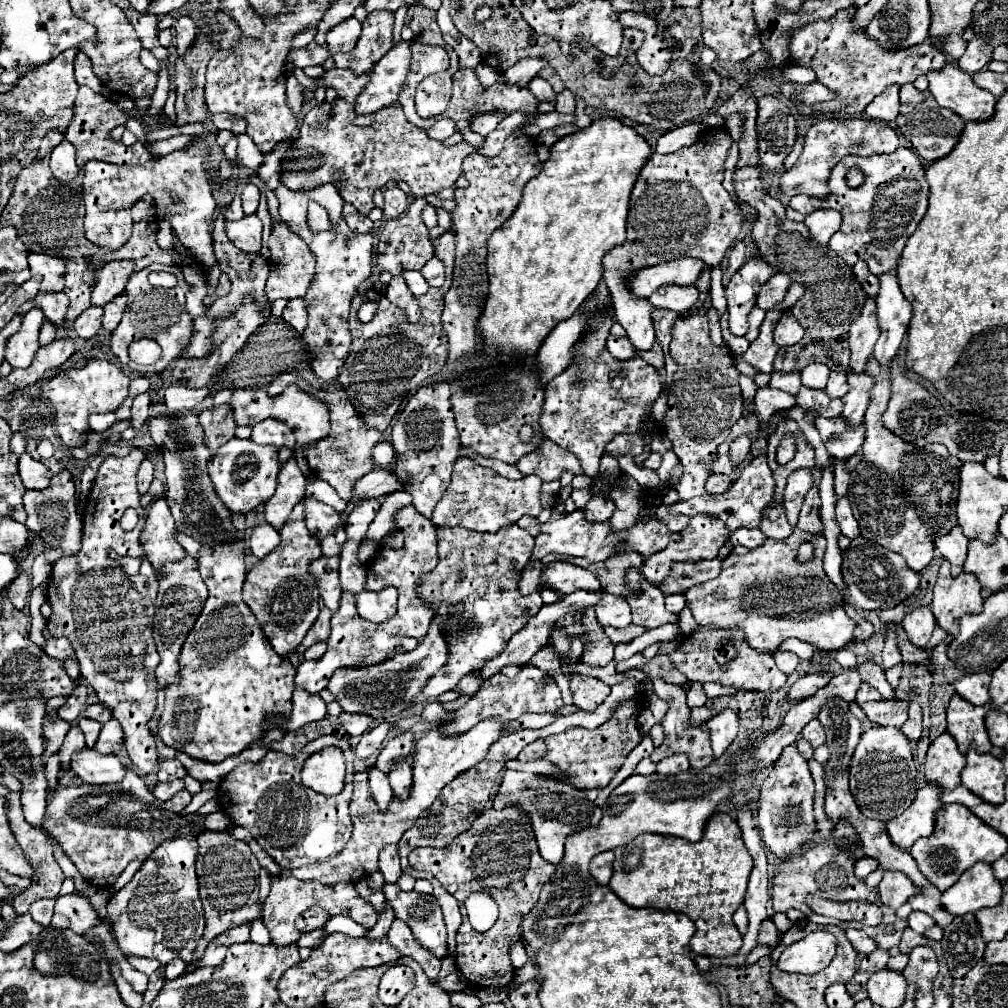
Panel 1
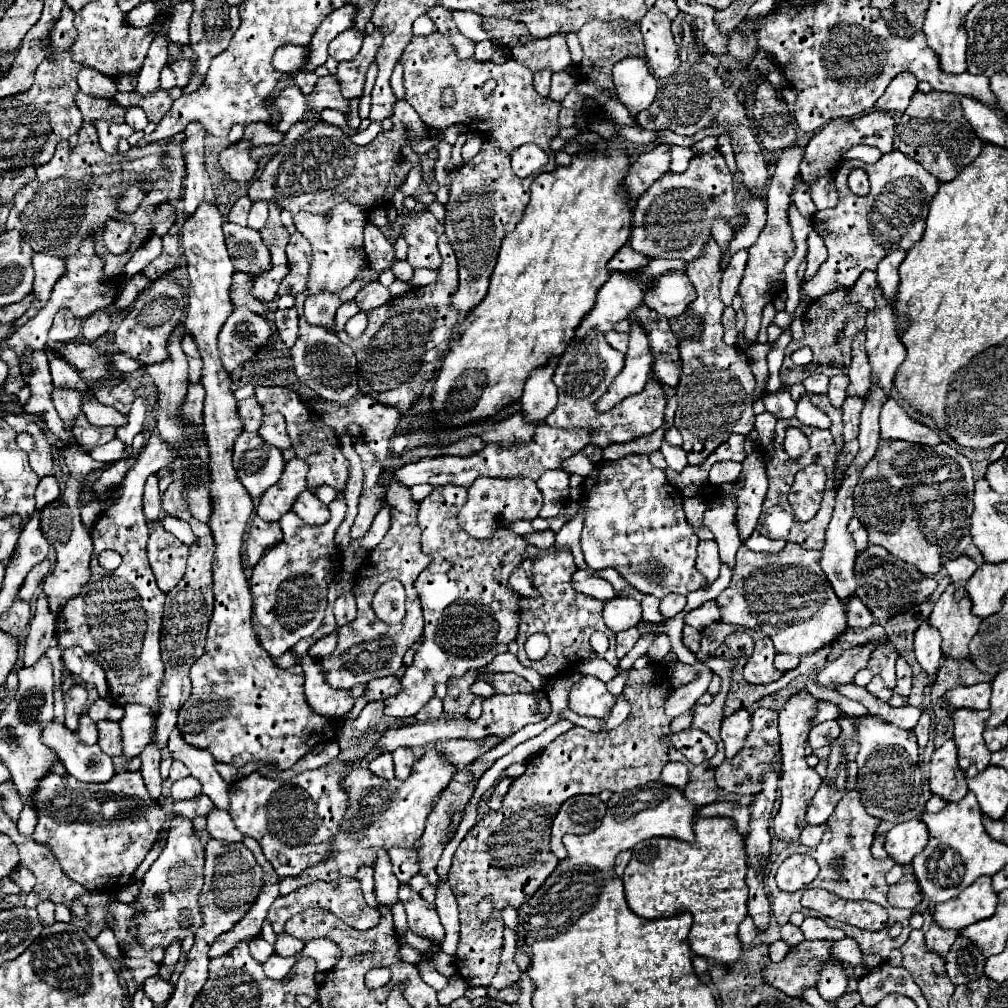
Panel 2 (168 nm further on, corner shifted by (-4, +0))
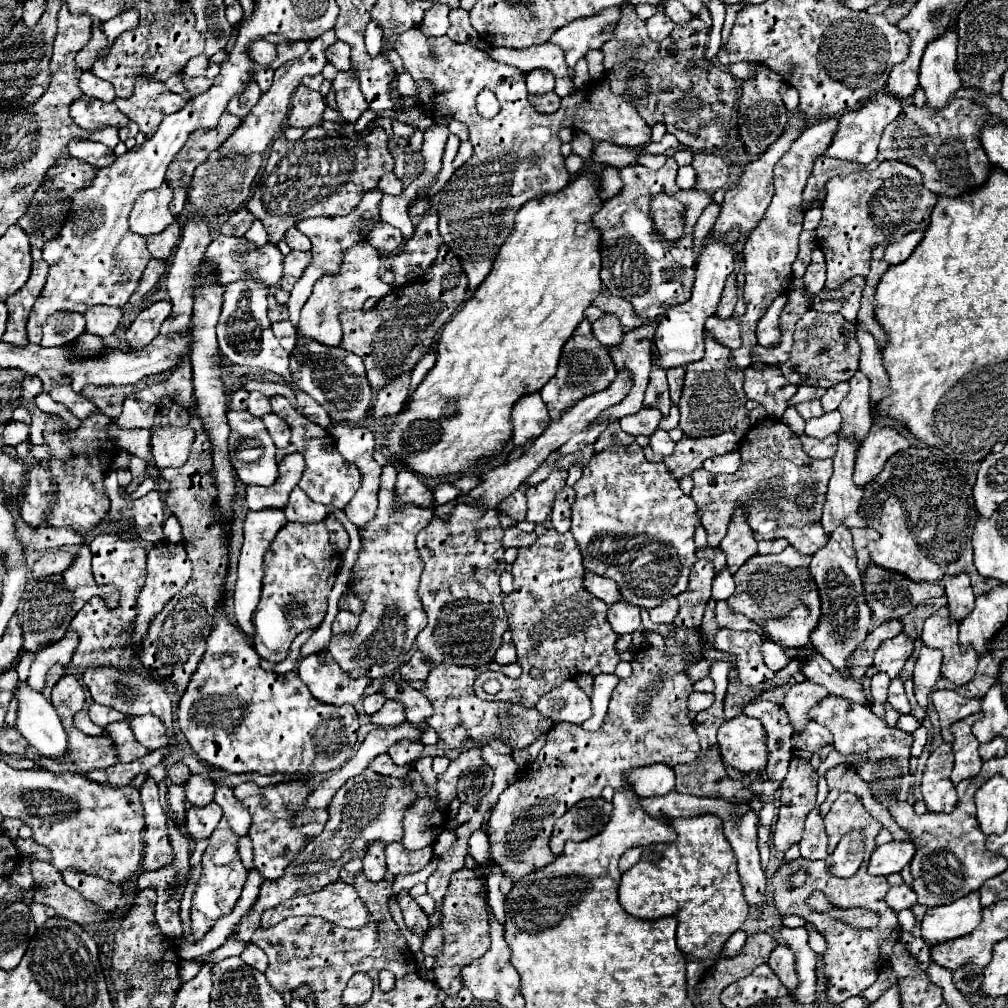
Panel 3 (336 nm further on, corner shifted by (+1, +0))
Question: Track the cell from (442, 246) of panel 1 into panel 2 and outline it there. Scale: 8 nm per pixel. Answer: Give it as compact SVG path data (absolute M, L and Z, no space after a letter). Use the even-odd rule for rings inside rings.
M447 235L439 237L439 251L443 259L439 279L431 285L415 287L401 297L389 299L385 305L367 311L369 325L361 337L351 339L343 329L347 319L361 311L355 301L341 305L339 317L335 317L335 331L339 339L355 351L359 363L359 391L371 395L375 401L393 405L401 415L411 409L433 375L437 375L443 357L453 345L453 327L459 321L457 313L451 309L451 297L457 291L457 259Z

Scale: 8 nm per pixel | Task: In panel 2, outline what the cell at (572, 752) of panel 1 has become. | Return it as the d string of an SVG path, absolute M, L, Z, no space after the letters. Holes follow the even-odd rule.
M651 663L641 671L631 669L627 681L623 695L631 703L631 713L619 727L597 733L585 727L571 727L567 733L559 735L539 755L535 755L527 763L527 771L511 783L501 809L489 811L459 843L447 881L457 897L461 917L461 941L455 961L459 975L469 985L491 985L491 979L501 965L503 923L497 921L499 909L509 905L519 909L557 867L559 859L549 851L549 821L553 821L565 799L581 793L599 795L603 789L621 793L657 781L667 763L667 751L671 745L693 765L715 755L715 741L707 733L695 727L679 733L669 731L671 719L663 713L663 703L673 687L661 663ZM661 735L669 735L671 745L661 745ZM481 897L491 897L495 905L497 917L489 923L481 923L473 911Z

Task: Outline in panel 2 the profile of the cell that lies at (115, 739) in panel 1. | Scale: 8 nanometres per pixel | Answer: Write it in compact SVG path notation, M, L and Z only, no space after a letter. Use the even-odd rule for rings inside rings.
M125 705L125 717L119 721L119 725L123 757L133 759L143 751L143 747L151 739L153 715L143 705Z

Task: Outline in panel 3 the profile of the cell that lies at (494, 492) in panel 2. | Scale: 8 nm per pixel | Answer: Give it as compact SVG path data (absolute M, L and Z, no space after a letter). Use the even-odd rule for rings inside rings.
M520 485L512 495L508 495L500 505L498 511L508 511L514 521L524 521L526 517L526 485Z

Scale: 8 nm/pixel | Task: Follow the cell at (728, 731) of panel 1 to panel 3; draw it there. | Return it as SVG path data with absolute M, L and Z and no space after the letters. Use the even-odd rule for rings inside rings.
M738 715L730 721L724 721L718 729L718 745L722 759L742 773L754 773L766 765L766 733L762 721L758 719Z

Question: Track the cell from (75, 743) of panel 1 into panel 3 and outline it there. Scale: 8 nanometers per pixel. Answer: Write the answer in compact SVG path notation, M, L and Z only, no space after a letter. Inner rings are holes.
M82 709L82 711L78 711L76 715L74 715L74 725L82 731L82 733L86 733L86 735L102 735L102 727L98 727L96 723L92 723L92 719L88 717L88 709Z

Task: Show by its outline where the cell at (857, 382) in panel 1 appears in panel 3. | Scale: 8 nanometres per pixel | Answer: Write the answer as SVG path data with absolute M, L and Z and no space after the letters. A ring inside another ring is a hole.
M840 437L838 453L834 457L834 475L828 483L826 503L822 525L828 535L836 529L836 525L852 527L868 527L868 523L858 515L862 489L854 485L854 459L856 459L856 445L852 437Z

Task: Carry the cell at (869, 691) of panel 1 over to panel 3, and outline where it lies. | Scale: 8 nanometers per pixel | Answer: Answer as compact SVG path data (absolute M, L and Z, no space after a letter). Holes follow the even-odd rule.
M876 673L872 677L872 697L876 703L886 703L888 699L888 685L890 685L890 677L886 673Z

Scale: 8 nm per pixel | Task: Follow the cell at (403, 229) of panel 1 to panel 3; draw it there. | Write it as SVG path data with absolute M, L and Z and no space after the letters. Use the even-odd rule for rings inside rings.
M428 213L426 219L422 219L418 223L414 235L404 243L402 251L398 253L400 261L396 263L396 269L394 269L396 283L393 286L400 287L400 285L404 285L408 271L414 271L418 275L426 273L428 267L434 263L442 243L444 241L438 233L438 215Z

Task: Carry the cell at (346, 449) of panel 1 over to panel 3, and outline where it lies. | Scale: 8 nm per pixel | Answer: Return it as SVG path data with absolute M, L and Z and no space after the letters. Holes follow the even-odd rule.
M410 371L396 377L396 381L384 385L378 391L376 403L372 407L372 419L380 421L380 419L394 419L396 413L402 411L406 397L408 397L408 389L410 389Z

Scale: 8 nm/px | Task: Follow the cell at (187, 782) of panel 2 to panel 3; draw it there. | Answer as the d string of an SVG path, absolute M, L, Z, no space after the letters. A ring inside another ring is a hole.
M190 775L186 781L186 799L196 807L204 807L214 801L214 789L216 785L212 779L204 775Z

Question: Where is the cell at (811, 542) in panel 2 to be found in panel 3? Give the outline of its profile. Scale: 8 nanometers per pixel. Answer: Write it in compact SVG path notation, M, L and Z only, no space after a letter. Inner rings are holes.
M762 421L754 425L754 429L750 429L742 441L742 465L734 475L714 475L706 469L698 469L692 473L692 499L698 505L702 525L708 533L708 547L720 545L728 531L732 513L742 501L748 509L748 523L756 541L772 541L784 537L802 555L812 555L822 549L824 541L828 541L828 535L820 525L820 513L824 505L824 493L832 477L832 461L810 459L802 451L800 437L794 435L790 427L780 421ZM806 487L818 491L816 501L808 509L798 503L798 495Z

